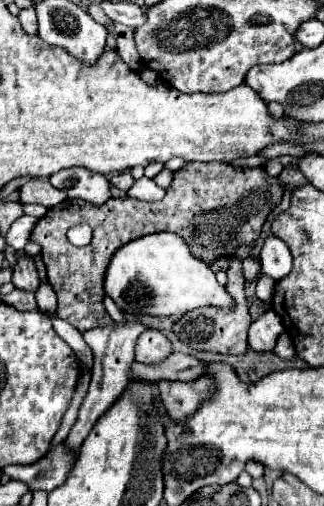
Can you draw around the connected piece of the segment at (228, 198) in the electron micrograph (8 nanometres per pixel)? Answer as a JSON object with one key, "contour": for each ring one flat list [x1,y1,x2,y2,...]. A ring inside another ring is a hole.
{"contour":[[188,163,184,169,174,173,174,181,166,191,166,197,160,201,138,201,132,197,122,197,122,199,110,199,98,207,90,205,82,199,66,199,66,201,58,203,56,207,48,209,48,213,42,219,38,219,38,223,34,225,34,229,30,233,30,241,38,243,42,247,42,259,48,269,48,281,58,295,56,315,60,319,68,321,70,325,74,325,80,333,94,329,102,323,112,323,108,311,104,309,104,275,106,275,110,259,114,257,114,253,120,247,124,247,126,243,130,243,138,237,144,237,148,233,172,231,172,233,182,235,184,241,188,241,194,257,204,259,206,263,212,263,220,257,226,257,226,255,238,251,242,245,254,243,266,217,270,215,274,205,280,203,282,191,284,191,284,185,276,177,266,175,266,171,262,167,236,169,226,163],[80,223,88,223,92,227,94,237,88,247,74,247,66,237,66,231,74,225,80,225]]}

